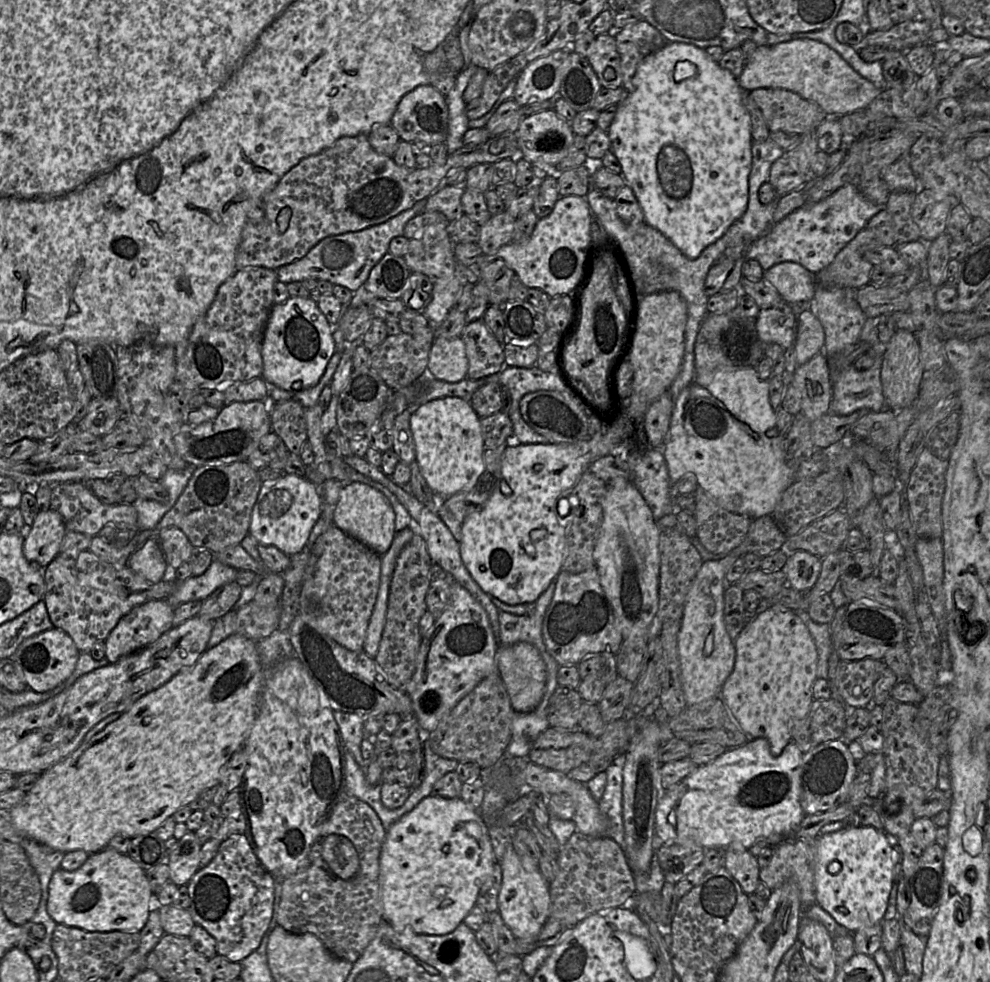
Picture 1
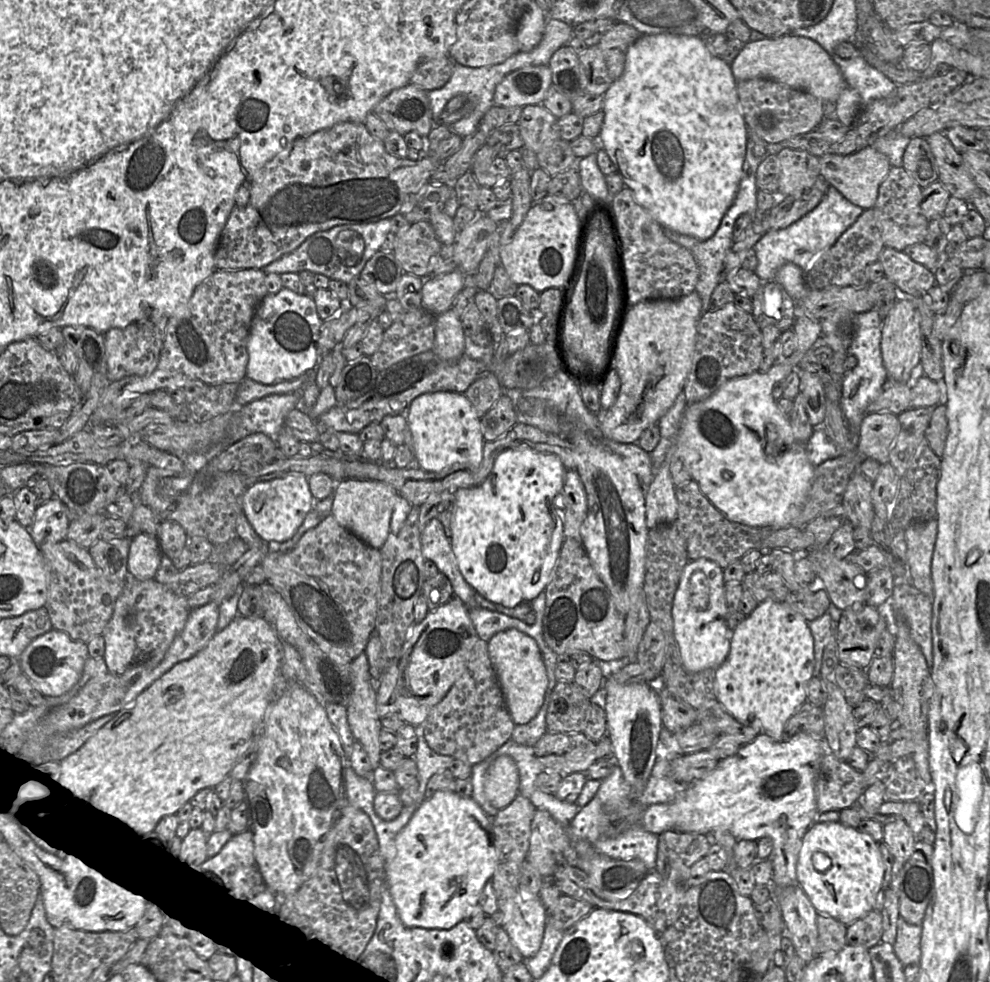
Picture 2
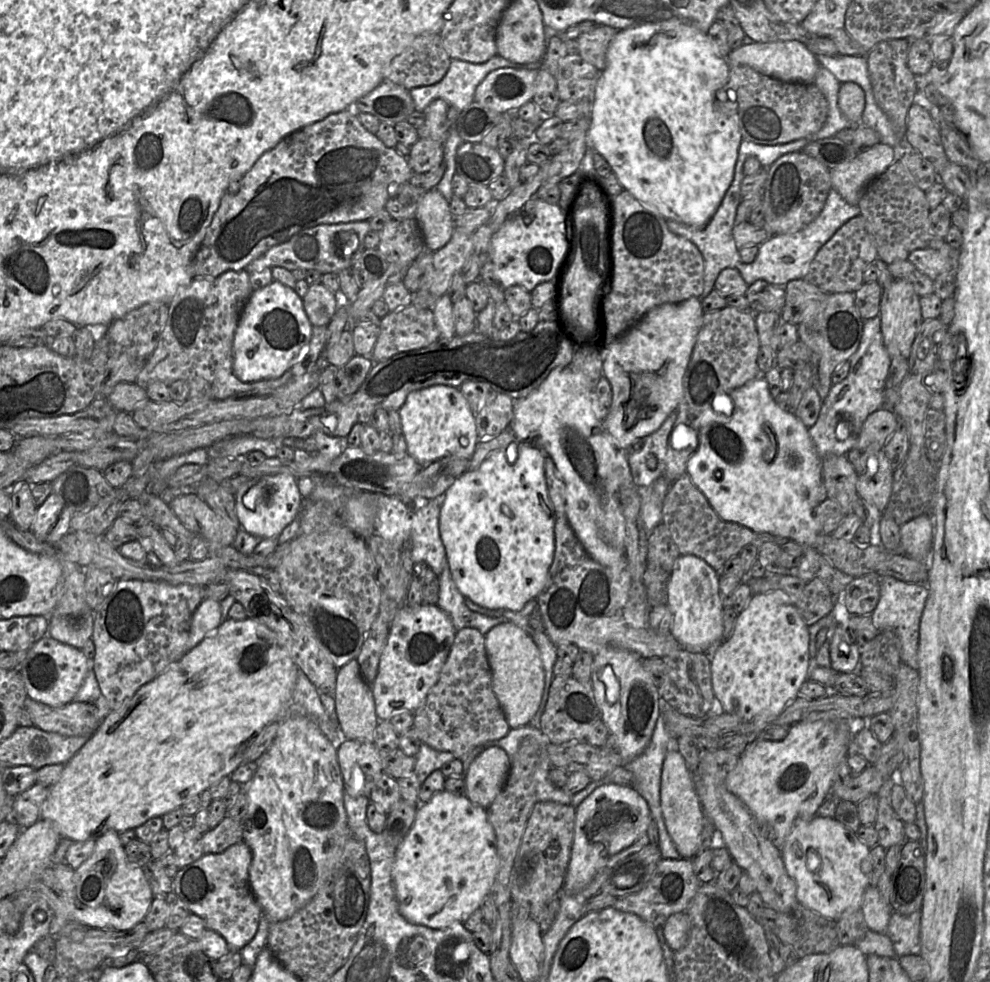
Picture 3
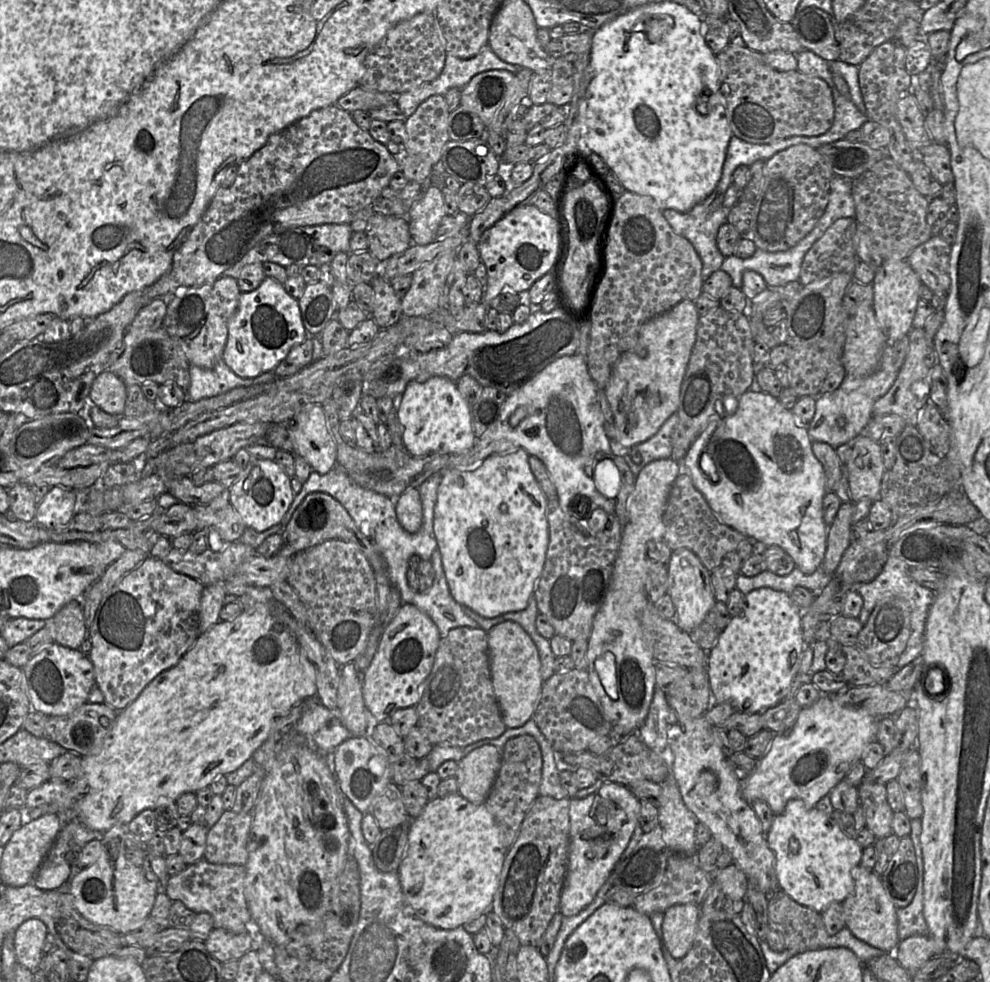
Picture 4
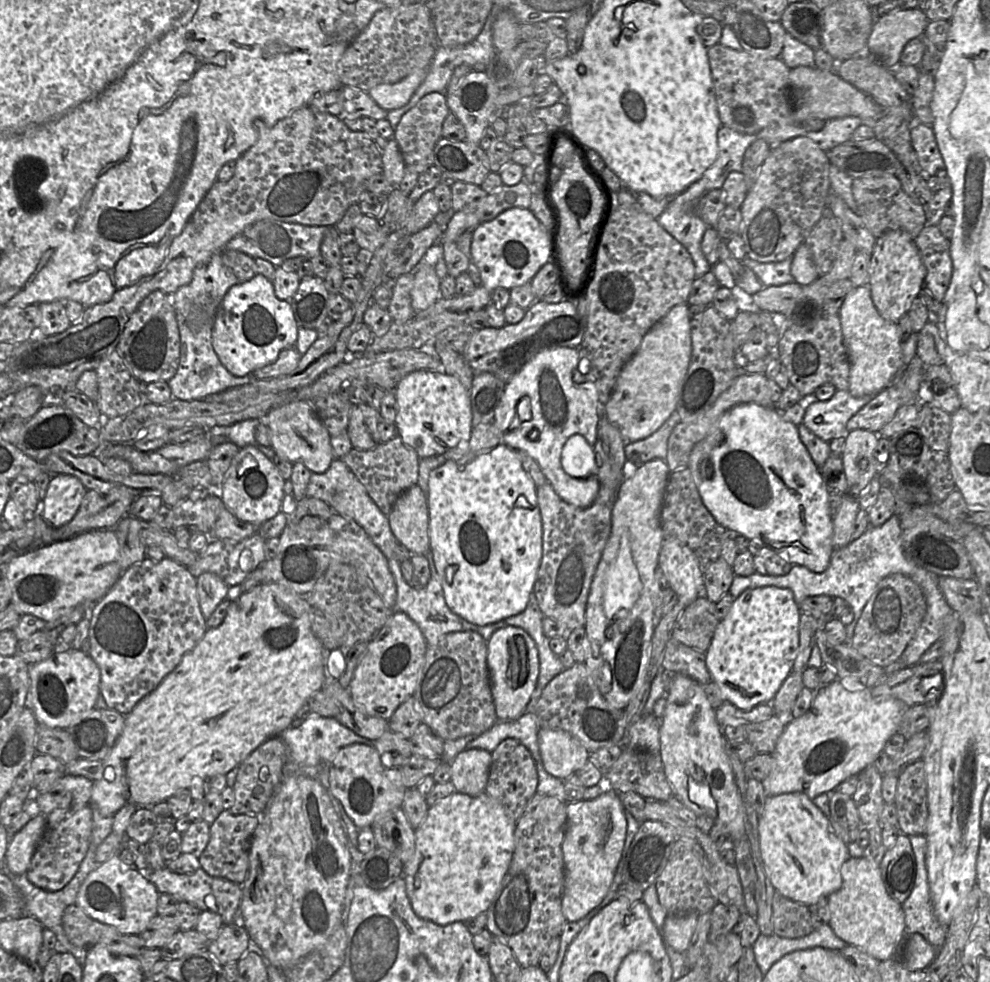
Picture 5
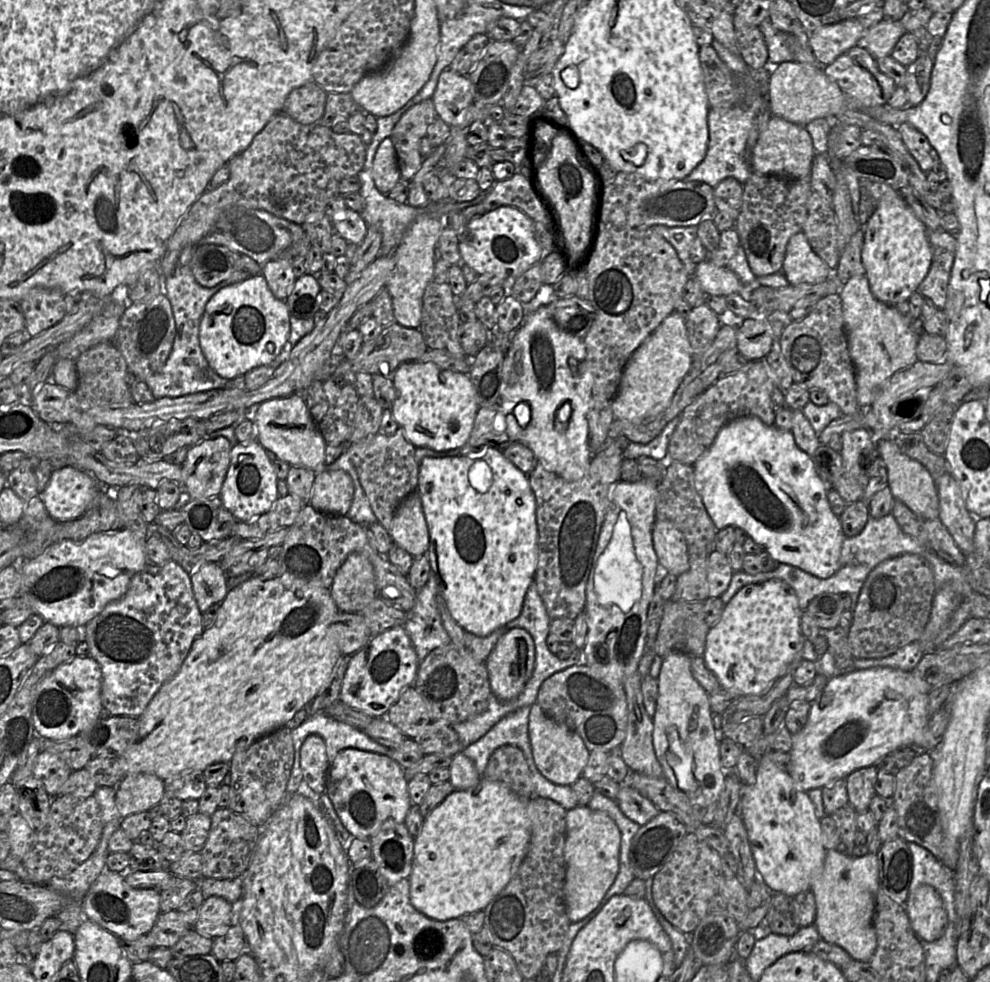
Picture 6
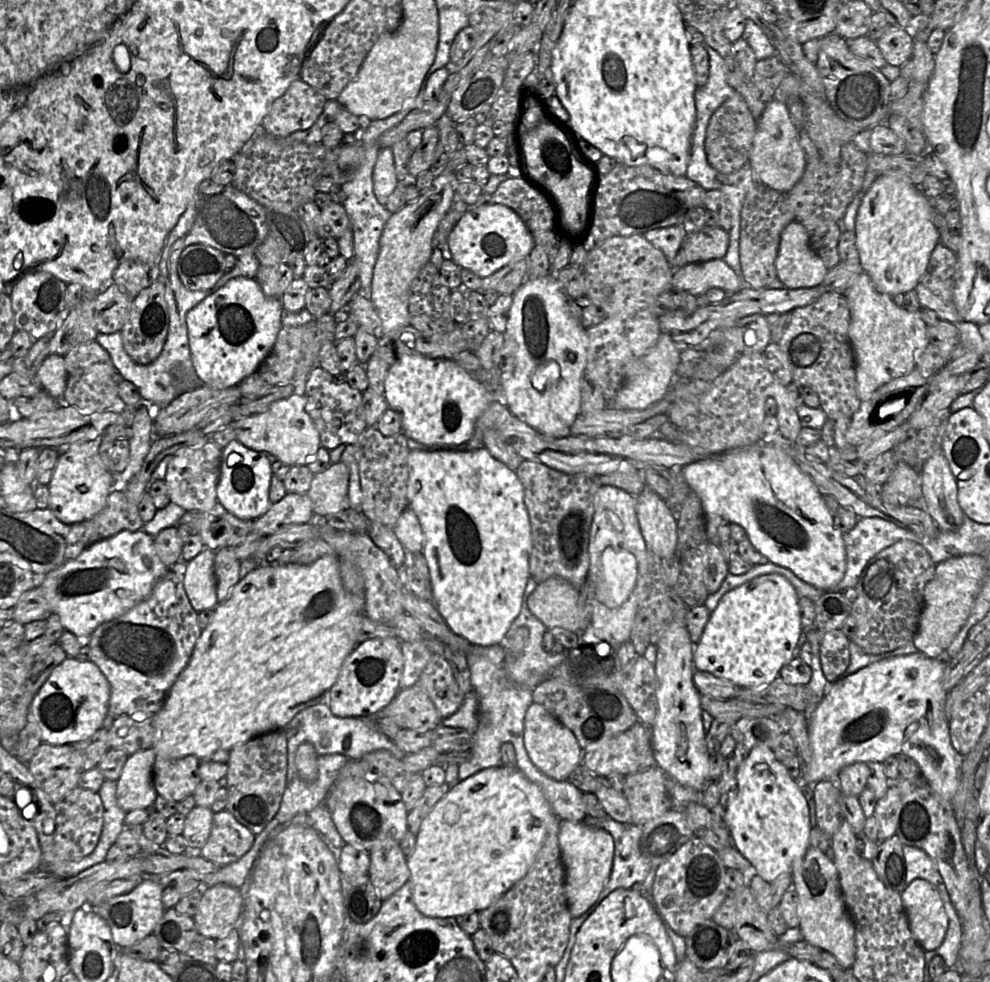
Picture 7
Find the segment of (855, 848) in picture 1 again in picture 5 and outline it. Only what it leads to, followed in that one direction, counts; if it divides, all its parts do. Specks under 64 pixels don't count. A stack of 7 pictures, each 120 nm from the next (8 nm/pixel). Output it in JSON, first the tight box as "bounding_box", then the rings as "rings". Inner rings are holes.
{"bounding_box":[758,792,850,906],"rings":[[[791,792],[767,796],[763,812],[758,816],[760,851],[764,871],[781,895],[809,906],[821,896],[828,896],[842,884],[840,869],[850,857],[847,844],[833,832],[828,818],[804,793]]]}

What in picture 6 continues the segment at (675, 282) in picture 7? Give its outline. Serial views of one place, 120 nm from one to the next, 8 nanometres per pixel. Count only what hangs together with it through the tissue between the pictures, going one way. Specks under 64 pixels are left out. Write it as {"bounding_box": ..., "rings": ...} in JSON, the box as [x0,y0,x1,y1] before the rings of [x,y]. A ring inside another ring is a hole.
{"bounding_box":[692,261,751,301],"rings":[[[709,261],[697,264],[692,275],[707,296],[728,296],[738,294],[751,301],[751,287],[741,283],[739,278],[727,267],[717,266]]]}

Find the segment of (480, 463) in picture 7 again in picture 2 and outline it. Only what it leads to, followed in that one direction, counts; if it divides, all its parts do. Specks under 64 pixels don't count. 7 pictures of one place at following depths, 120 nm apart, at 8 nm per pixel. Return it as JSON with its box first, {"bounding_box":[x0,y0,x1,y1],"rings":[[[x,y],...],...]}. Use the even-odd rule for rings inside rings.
{"bounding_box":[450,447,567,607],"rings":[[[511,447],[503,450],[496,456],[490,475],[481,484],[469,488],[461,488],[454,493],[455,503],[451,518],[450,543],[461,574],[477,594],[480,594],[492,603],[505,607],[515,607],[523,602],[533,601],[545,590],[553,576],[560,554],[560,548],[564,541],[564,510],[558,509],[555,506],[555,499],[558,493],[563,490],[566,471],[567,469],[560,458],[554,454],[539,452],[530,447]]]}

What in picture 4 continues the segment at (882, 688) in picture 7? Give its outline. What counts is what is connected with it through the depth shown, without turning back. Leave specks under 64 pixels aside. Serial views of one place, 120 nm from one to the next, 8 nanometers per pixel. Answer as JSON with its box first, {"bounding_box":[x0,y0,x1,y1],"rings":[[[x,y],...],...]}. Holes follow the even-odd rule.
{"bounding_box":[740,695,878,815],"rings":[[[822,695],[812,705],[802,708],[794,726],[787,733],[776,734],[764,756],[758,759],[754,770],[740,782],[742,796],[748,802],[762,800],[775,815],[783,812],[790,799],[802,799],[808,807],[829,794],[845,778],[851,767],[861,760],[867,744],[875,739],[878,719],[864,709],[841,705],[832,695]]]}

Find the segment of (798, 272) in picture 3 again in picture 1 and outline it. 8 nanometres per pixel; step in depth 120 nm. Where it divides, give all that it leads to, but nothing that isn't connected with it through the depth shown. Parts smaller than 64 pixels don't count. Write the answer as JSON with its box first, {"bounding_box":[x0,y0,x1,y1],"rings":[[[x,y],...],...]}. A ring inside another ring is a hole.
{"bounding_box":[746,183,885,274],"rings":[[[847,183],[826,199],[816,204],[803,205],[774,224],[765,235],[749,246],[746,260],[757,260],[764,271],[778,263],[791,261],[816,274],[834,260],[875,214],[884,209],[885,204],[873,203],[855,184]]]}

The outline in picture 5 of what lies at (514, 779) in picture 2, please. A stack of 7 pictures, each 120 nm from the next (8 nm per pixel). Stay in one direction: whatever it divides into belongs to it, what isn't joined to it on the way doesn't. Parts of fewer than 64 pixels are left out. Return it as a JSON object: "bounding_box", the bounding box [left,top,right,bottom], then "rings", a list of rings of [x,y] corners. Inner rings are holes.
{"bounding_box":[451,749,491,796],"rings":[[[484,749],[461,751],[451,762],[451,779],[455,791],[470,796],[485,792],[490,765],[491,752]]]}

